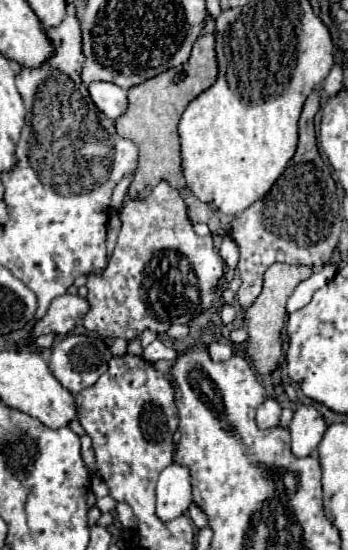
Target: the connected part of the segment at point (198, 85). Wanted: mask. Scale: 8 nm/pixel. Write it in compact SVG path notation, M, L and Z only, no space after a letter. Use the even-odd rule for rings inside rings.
M200 34L198 40L194 42L192 54L188 58L186 64L182 64L180 68L170 68L138 86L132 86L128 90L128 110L118 116L116 122L116 132L122 138L132 140L138 150L140 150L140 164L138 170L132 178L132 184L128 186L128 196L130 198L144 198L146 194L150 194L150 190L160 182L166 180L170 182L170 186L178 188L178 192L182 194L186 206L188 206L188 218L192 220L192 224L196 222L206 222L212 230L212 234L222 234L224 228L220 226L218 218L214 218L214 212L210 210L208 204L200 202L198 198L194 198L194 194L190 192L190 188L184 182L182 176L182 160L180 160L180 140L178 140L178 120L184 112L184 108L206 88L212 86L212 82L216 80L216 52L214 52L214 34Z

